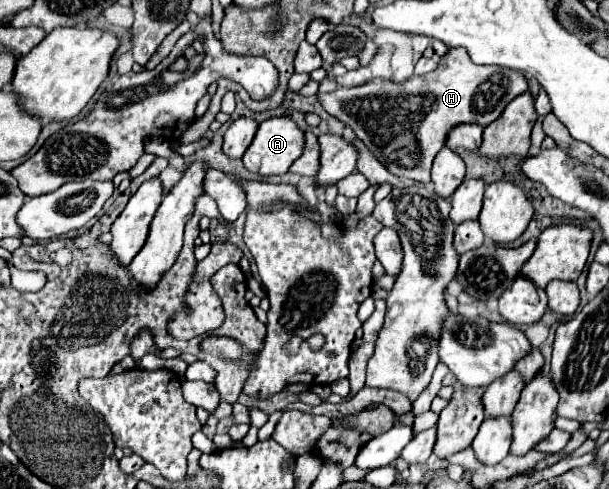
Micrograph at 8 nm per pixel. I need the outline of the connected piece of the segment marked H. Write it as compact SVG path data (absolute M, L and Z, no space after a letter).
M449 49L439 69L423 77L409 77L403 83L371 79L357 87L339 87L331 93L317 93L323 109L351 127L371 153L397 177L423 183L431 181L431 163L445 145L447 133L459 123L493 123L503 109L529 89L529 79L513 69L475 65L465 49Z

